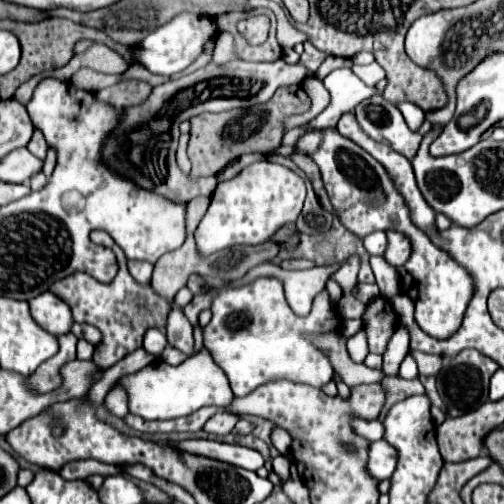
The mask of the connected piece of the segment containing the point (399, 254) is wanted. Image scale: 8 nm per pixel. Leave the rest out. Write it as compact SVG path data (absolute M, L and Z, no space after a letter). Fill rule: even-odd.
M388 230L388 232L386 232L386 238L388 238L388 246L386 246L382 258L384 258L390 266L398 268L398 266L402 266L402 264L408 260L408 254L410 254L408 238L404 238L402 234L396 234L396 230Z

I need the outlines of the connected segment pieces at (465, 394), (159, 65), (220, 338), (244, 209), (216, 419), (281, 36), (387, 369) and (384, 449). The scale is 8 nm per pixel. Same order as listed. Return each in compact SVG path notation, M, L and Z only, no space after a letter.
M462 350L454 358L446 360L442 370L440 370L440 376L436 376L436 386L438 386L438 392L440 392L446 408L448 408L448 414L450 416L462 416L466 412L476 410L478 406L482 406L488 400L490 376L498 368L500 366L492 358L486 358L478 350Z
M180 14L172 22L156 28L152 34L148 34L140 46L134 46L134 56L140 64L144 64L148 70L164 76L172 76L176 72L182 72L188 68L202 52L202 44L206 38L216 36L218 28L216 24L202 14Z
M256 278L242 288L222 288L212 302L212 320L204 334L204 346L214 362L226 372L234 396L246 396L270 380L290 380L322 388L332 380L334 370L328 358L302 338L304 330L336 330L340 316L330 302L326 290L314 298L308 316L296 316L284 298L278 278Z
M266 160L250 164L232 180L220 182L214 190L212 204L194 232L196 246L200 254L212 254L232 244L266 242L280 226L284 226L286 222L296 222L304 198L304 180L292 170Z
M216 414L216 416L212 416L212 418L206 422L204 430L206 430L208 434L226 436L226 434L232 432L232 428L236 426L236 422L238 422L238 416L234 416L234 414Z
M278 24L278 34L276 34L276 38L278 38L280 46L286 46L286 44L292 42L292 48L294 48L294 44L308 40L308 36L306 36L304 32L300 32L298 28L294 28L292 24Z
M404 326L396 328L396 332L392 334L390 342L386 344L386 354L382 354L384 358L384 366L382 366L382 372L386 376L394 376L398 374L400 362L404 360L404 356L408 354L410 350L410 338L408 338L408 330Z
M378 440L378 442L370 444L368 470L374 478L378 478L378 480L390 478L392 472L396 470L396 462L398 462L396 448L390 446L386 440Z

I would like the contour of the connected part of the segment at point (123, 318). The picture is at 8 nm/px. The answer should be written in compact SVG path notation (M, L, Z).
M94 230L90 234L90 238L92 238L92 242L108 246L114 250L114 254L118 258L116 278L112 282L104 284L104 282L98 282L96 278L92 278L88 274L78 272L78 274L70 274L58 282L52 282L48 286L48 290L70 306L74 322L92 324L102 332L102 340L100 340L100 344L96 344L96 352L92 356L92 360L102 368L110 368L112 364L116 364L124 356L142 348L142 338L144 338L144 332L148 328L164 328L166 326L166 316L170 312L170 300L156 294L150 284L148 286L138 284L128 274L124 252L120 250L120 246L112 240L112 236L108 232Z

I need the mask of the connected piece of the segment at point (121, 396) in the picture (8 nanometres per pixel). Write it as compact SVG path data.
M122 388L110 390L110 394L108 394L106 400L104 400L104 406L106 406L106 410L108 410L110 414L114 414L114 416L118 416L118 418L124 418L124 414L128 412L124 390L122 390Z

